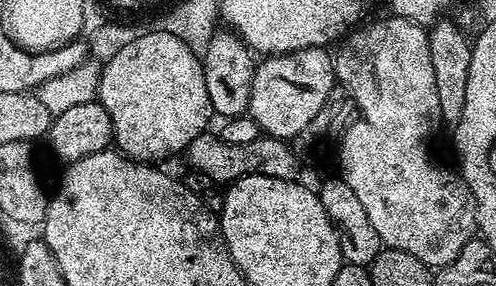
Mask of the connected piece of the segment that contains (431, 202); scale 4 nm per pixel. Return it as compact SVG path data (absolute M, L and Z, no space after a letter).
M387 18L380 19L377 23L370 24L369 27L361 26L359 29L353 30L339 44L339 47L341 46L340 52L335 52L334 55L334 66L339 86L345 87L352 94L354 107L358 112L358 118L345 130L343 139L339 140L338 143L338 159L340 155L338 175L339 178L346 181L346 185L350 185L350 189L354 189L359 203L362 204L362 209L366 209L366 217L370 217L370 225L374 225L374 233L378 233L380 242L385 248L402 249L402 253L410 253L410 257L418 257L418 261L422 261L428 268L439 269L450 265L450 261L454 261L454 257L458 257L458 253L462 253L462 245L469 243L477 234L476 202L470 189L464 184L463 178L453 168L452 172L450 168L435 163L432 160L432 151L428 148L428 134L435 129L436 123L438 124L440 106L438 105L438 85L434 85L434 64L430 62L427 30L418 26L417 23L411 23L405 19Z

